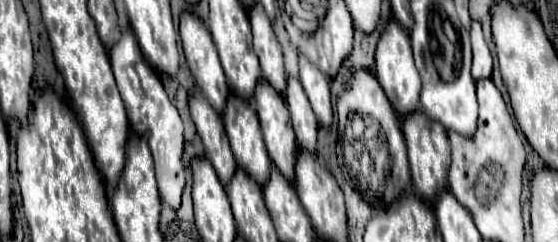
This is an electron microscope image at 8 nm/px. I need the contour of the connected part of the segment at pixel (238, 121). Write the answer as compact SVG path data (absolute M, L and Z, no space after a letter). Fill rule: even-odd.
M230 93L222 119L236 163L244 167L252 179L264 185L268 181L272 161L266 153L258 115L254 113L252 105L248 101L238 101L238 97Z

